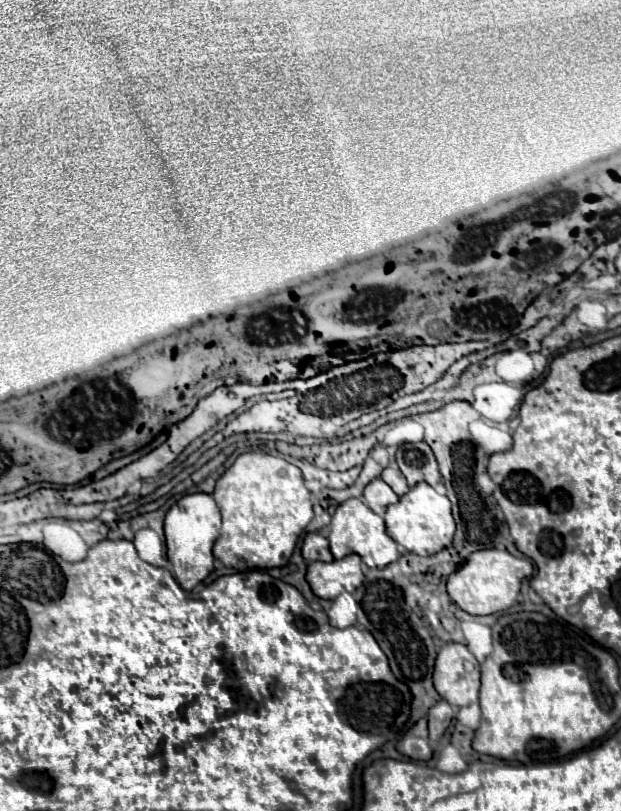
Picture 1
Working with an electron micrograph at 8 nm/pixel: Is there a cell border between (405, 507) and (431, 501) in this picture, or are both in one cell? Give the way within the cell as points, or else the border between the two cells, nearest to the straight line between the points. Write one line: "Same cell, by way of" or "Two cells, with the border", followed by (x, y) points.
Same cell, by way of (410, 506)

